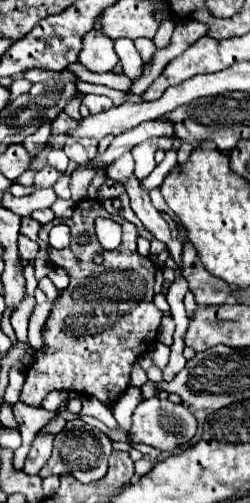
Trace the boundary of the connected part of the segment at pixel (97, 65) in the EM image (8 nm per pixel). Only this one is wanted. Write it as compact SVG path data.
M94 24L94 28L86 34L78 62L90 72L110 72L116 68L120 60L114 52L114 40L102 32L102 26Z

